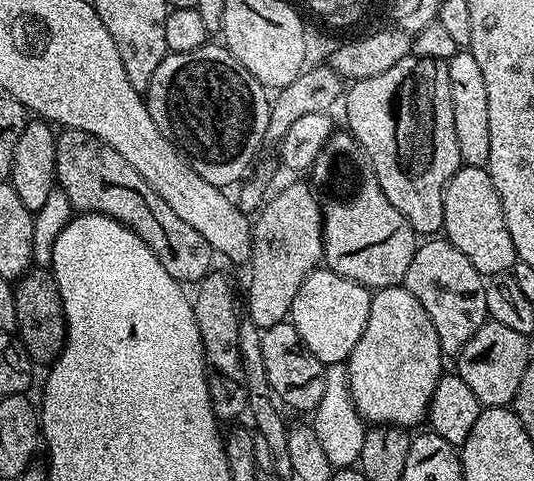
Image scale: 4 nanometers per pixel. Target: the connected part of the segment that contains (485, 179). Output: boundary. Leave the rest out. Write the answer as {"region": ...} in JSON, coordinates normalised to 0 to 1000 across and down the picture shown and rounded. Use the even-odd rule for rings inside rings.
{"region":[[[865,343],[852,366],[833,385],[833,422],[830,424],[831,493],[846,511],[860,516],[882,549],[903,574],[944,570],[959,563],[963,545],[970,543],[964,507],[957,507],[957,482],[949,482],[949,457],[942,457],[942,424],[934,416],[934,399],[927,399],[927,383],[919,374],[914,351],[897,345]]]}

